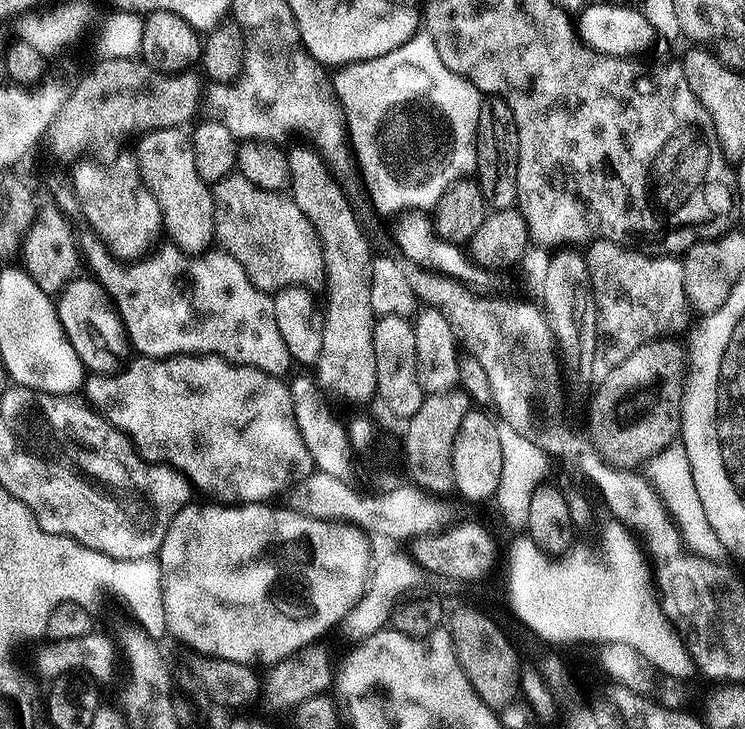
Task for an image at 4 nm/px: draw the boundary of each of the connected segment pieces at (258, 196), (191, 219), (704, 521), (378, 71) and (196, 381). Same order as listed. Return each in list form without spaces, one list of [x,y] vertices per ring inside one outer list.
[[[233,174],[223,181],[223,247],[246,270],[264,292],[275,294],[286,288],[316,290],[326,280],[324,245],[316,227],[302,214],[295,200],[279,192],[262,190],[254,182]]]
[[[179,127],[159,129],[151,138],[152,140],[152,169],[146,172],[146,180],[151,190],[156,195],[160,204],[160,212],[164,216],[163,227],[176,239],[176,244],[181,253],[204,254],[213,247],[212,235],[218,232],[218,204],[212,201],[212,192],[209,181],[200,171],[200,158],[195,143],[188,141],[188,136]]]
[[[673,446],[665,452],[659,452],[653,460],[648,461],[646,471],[647,483],[652,485],[653,490],[660,495],[660,501],[668,508],[668,514],[684,540],[685,549],[691,555],[701,556],[703,560],[715,561],[716,556],[725,555],[726,549],[722,546],[718,534],[714,534],[714,526],[710,526],[706,510],[702,510],[698,490],[694,490],[694,478],[684,447]]]
[[[417,31],[406,43],[384,56],[357,60],[337,72],[340,73],[334,76],[334,91],[344,108],[350,147],[358,172],[360,168],[364,175],[368,196],[378,211],[404,214],[409,210],[435,209],[444,199],[444,193],[476,168],[482,93],[438,58],[438,46],[434,46],[427,31]]]
[[[169,356],[156,358],[144,373],[130,368],[117,376],[92,376],[86,380],[86,400],[102,410],[113,426],[132,437],[145,457],[155,457],[171,465],[198,489],[208,488],[217,480],[236,491],[237,501],[245,504],[271,501],[272,492],[292,484],[314,465],[306,442],[298,430],[288,384],[267,376],[257,368],[229,364],[220,356]]]

